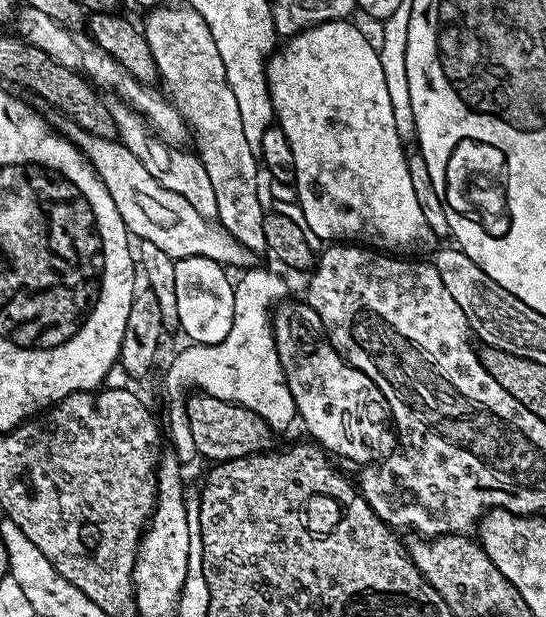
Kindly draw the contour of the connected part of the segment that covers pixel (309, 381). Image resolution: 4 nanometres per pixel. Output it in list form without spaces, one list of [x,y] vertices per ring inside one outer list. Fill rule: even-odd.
[[[301,302],[300,305],[289,303],[278,303],[272,313],[273,337],[275,350],[279,354],[279,362],[283,366],[283,374],[287,378],[287,386],[291,390],[291,398],[295,398],[300,423],[305,423],[306,430],[314,436],[310,437],[324,448],[326,453],[334,457],[342,456],[345,460],[354,460],[357,466],[372,465],[373,459],[380,454],[381,447],[391,440],[389,407],[383,394],[380,393],[379,386],[375,386],[375,382],[371,382],[371,379],[355,366],[349,365],[333,348],[319,314],[309,304],[306,302]]]

